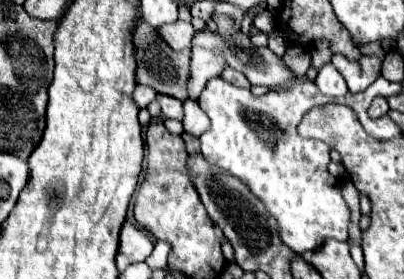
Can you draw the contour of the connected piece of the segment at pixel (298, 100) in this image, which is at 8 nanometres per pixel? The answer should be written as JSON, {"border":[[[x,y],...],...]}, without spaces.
{"border":[[[215,77],[207,83],[207,87],[203,89],[203,93],[197,101],[211,119],[211,129],[199,137],[201,153],[205,155],[205,159],[209,163],[221,167],[223,171],[227,171],[247,183],[251,193],[257,195],[265,203],[267,211],[277,219],[281,239],[283,239],[283,243],[287,243],[287,247],[291,247],[295,253],[301,255],[303,251],[319,247],[329,237],[333,237],[337,241],[349,239],[349,233],[347,233],[349,207],[343,201],[341,185],[337,184],[337,179],[333,175],[329,175],[329,171],[327,171],[327,165],[331,161],[329,145],[321,143],[317,139],[303,139],[297,133],[297,123],[309,109],[331,103],[331,99],[323,97],[323,93],[317,89],[317,85],[313,81],[299,79],[283,91],[269,91],[261,97],[255,97],[249,89],[235,87],[227,81],[223,81],[221,77]]]}

